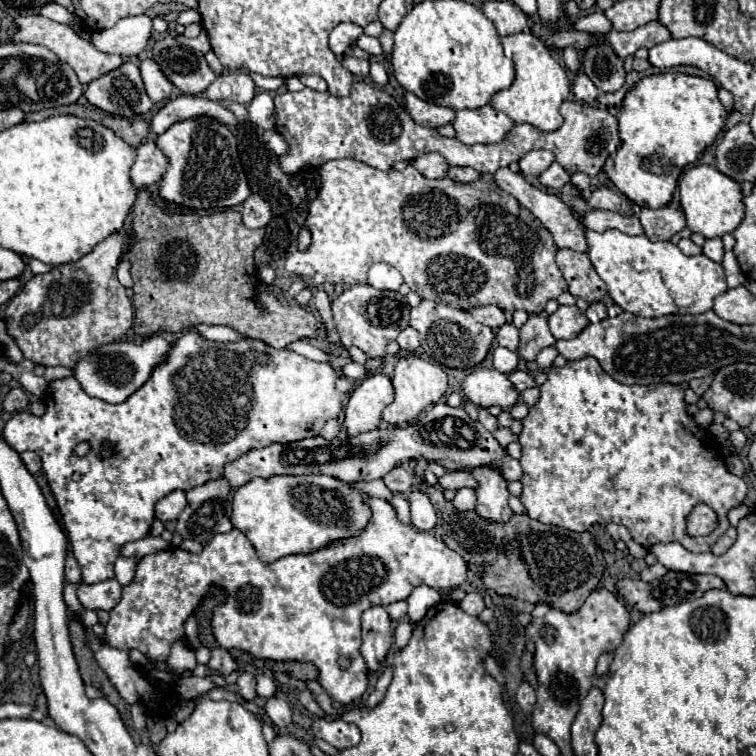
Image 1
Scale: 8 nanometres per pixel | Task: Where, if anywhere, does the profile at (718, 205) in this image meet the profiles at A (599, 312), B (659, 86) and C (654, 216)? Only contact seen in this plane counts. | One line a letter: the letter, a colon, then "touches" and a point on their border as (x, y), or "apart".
A: apart
B: touches (683, 171)
C: touches (684, 216)

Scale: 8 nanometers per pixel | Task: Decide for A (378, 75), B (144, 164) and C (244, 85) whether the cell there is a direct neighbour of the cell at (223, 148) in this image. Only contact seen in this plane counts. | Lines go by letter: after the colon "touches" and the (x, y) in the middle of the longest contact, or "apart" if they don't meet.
A: apart
B: touches (166, 156)
C: apart

